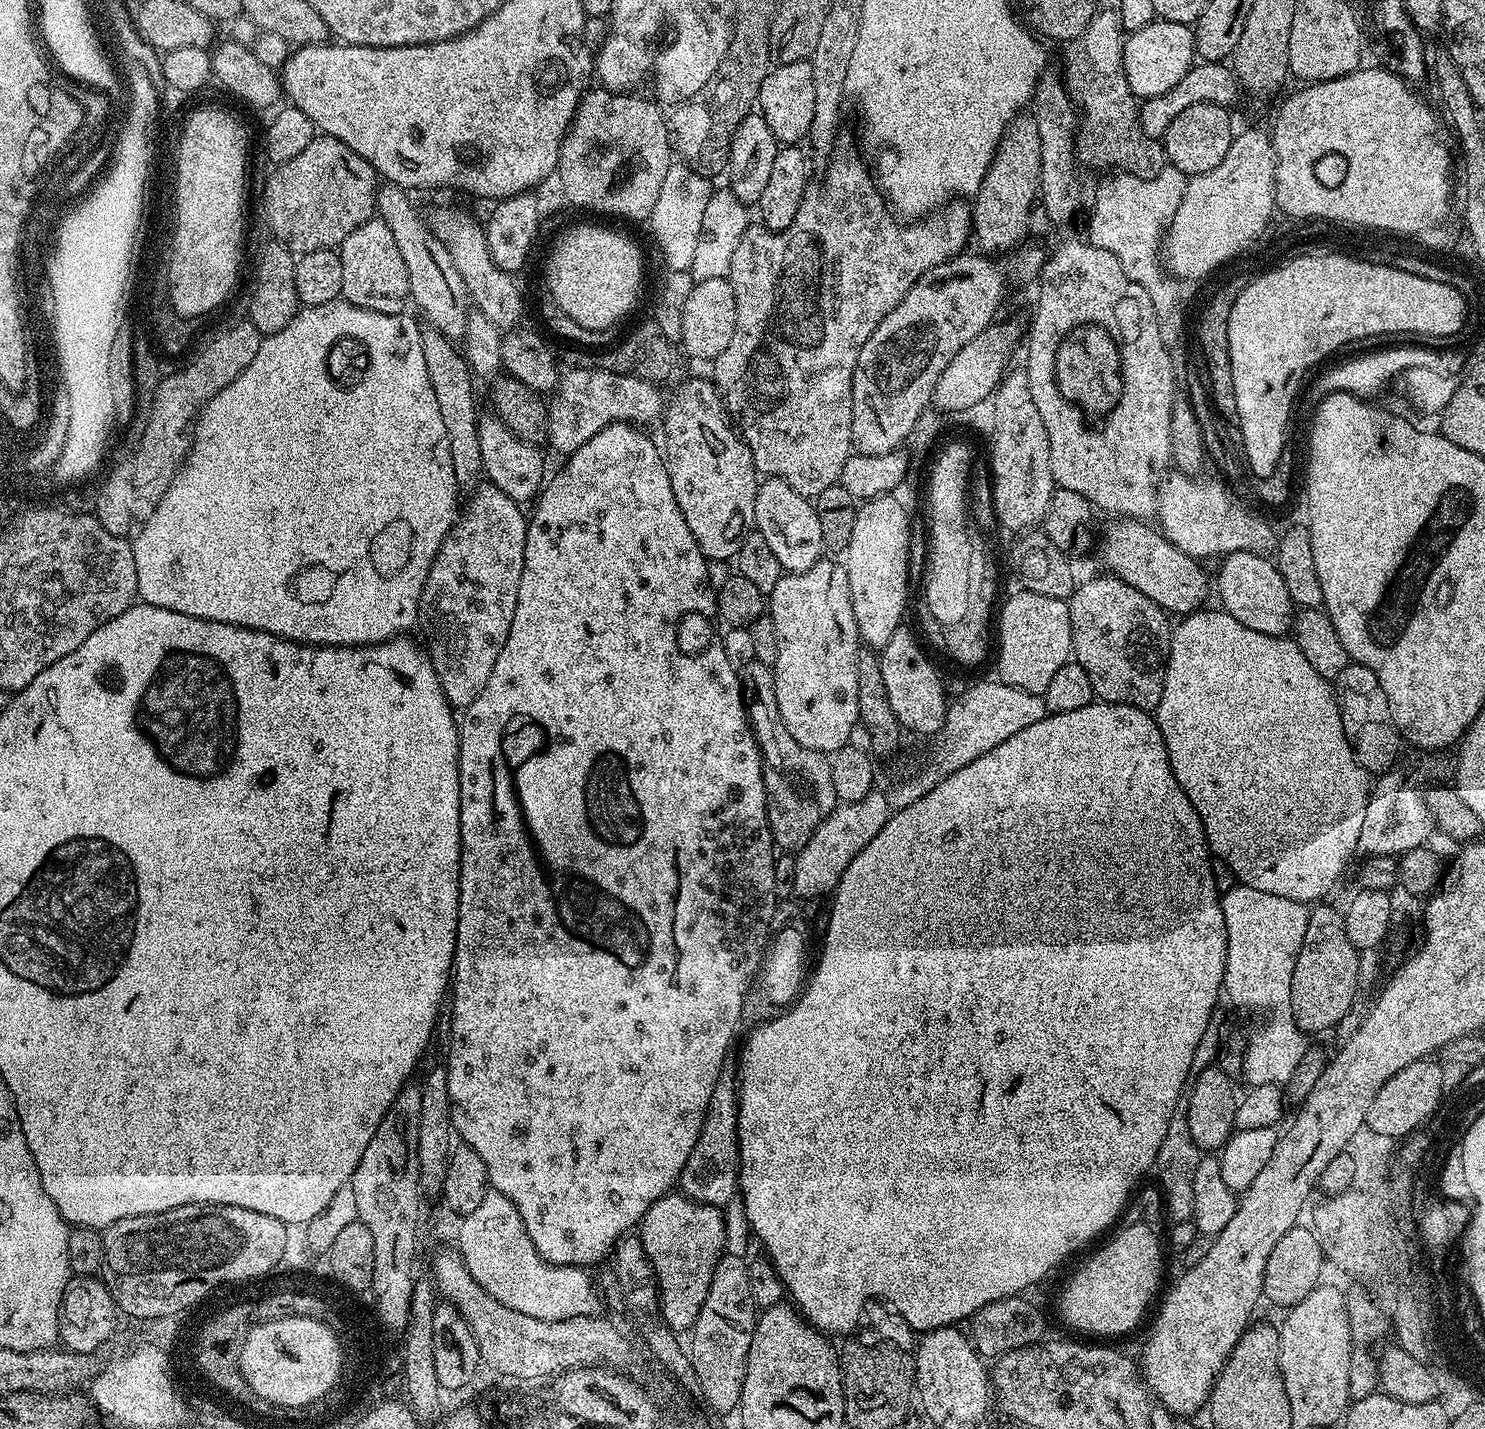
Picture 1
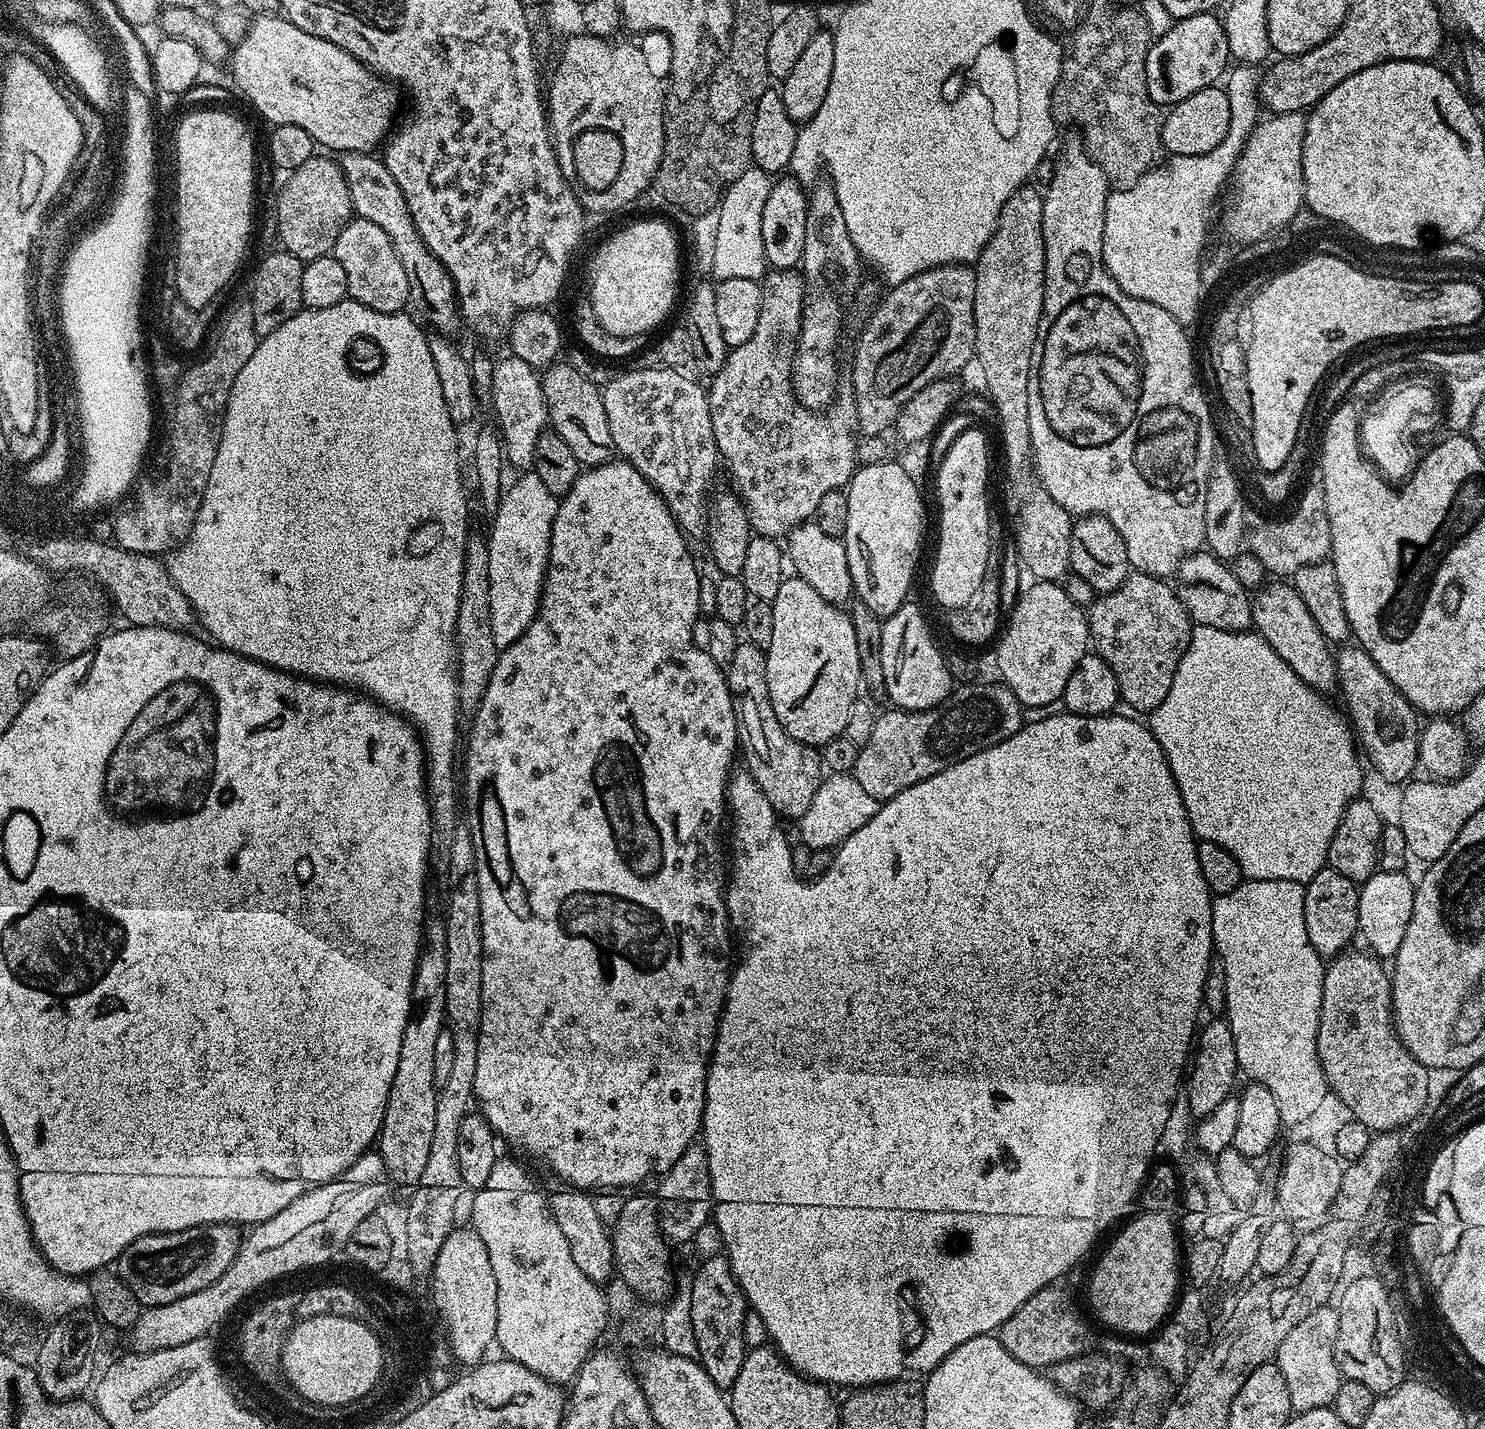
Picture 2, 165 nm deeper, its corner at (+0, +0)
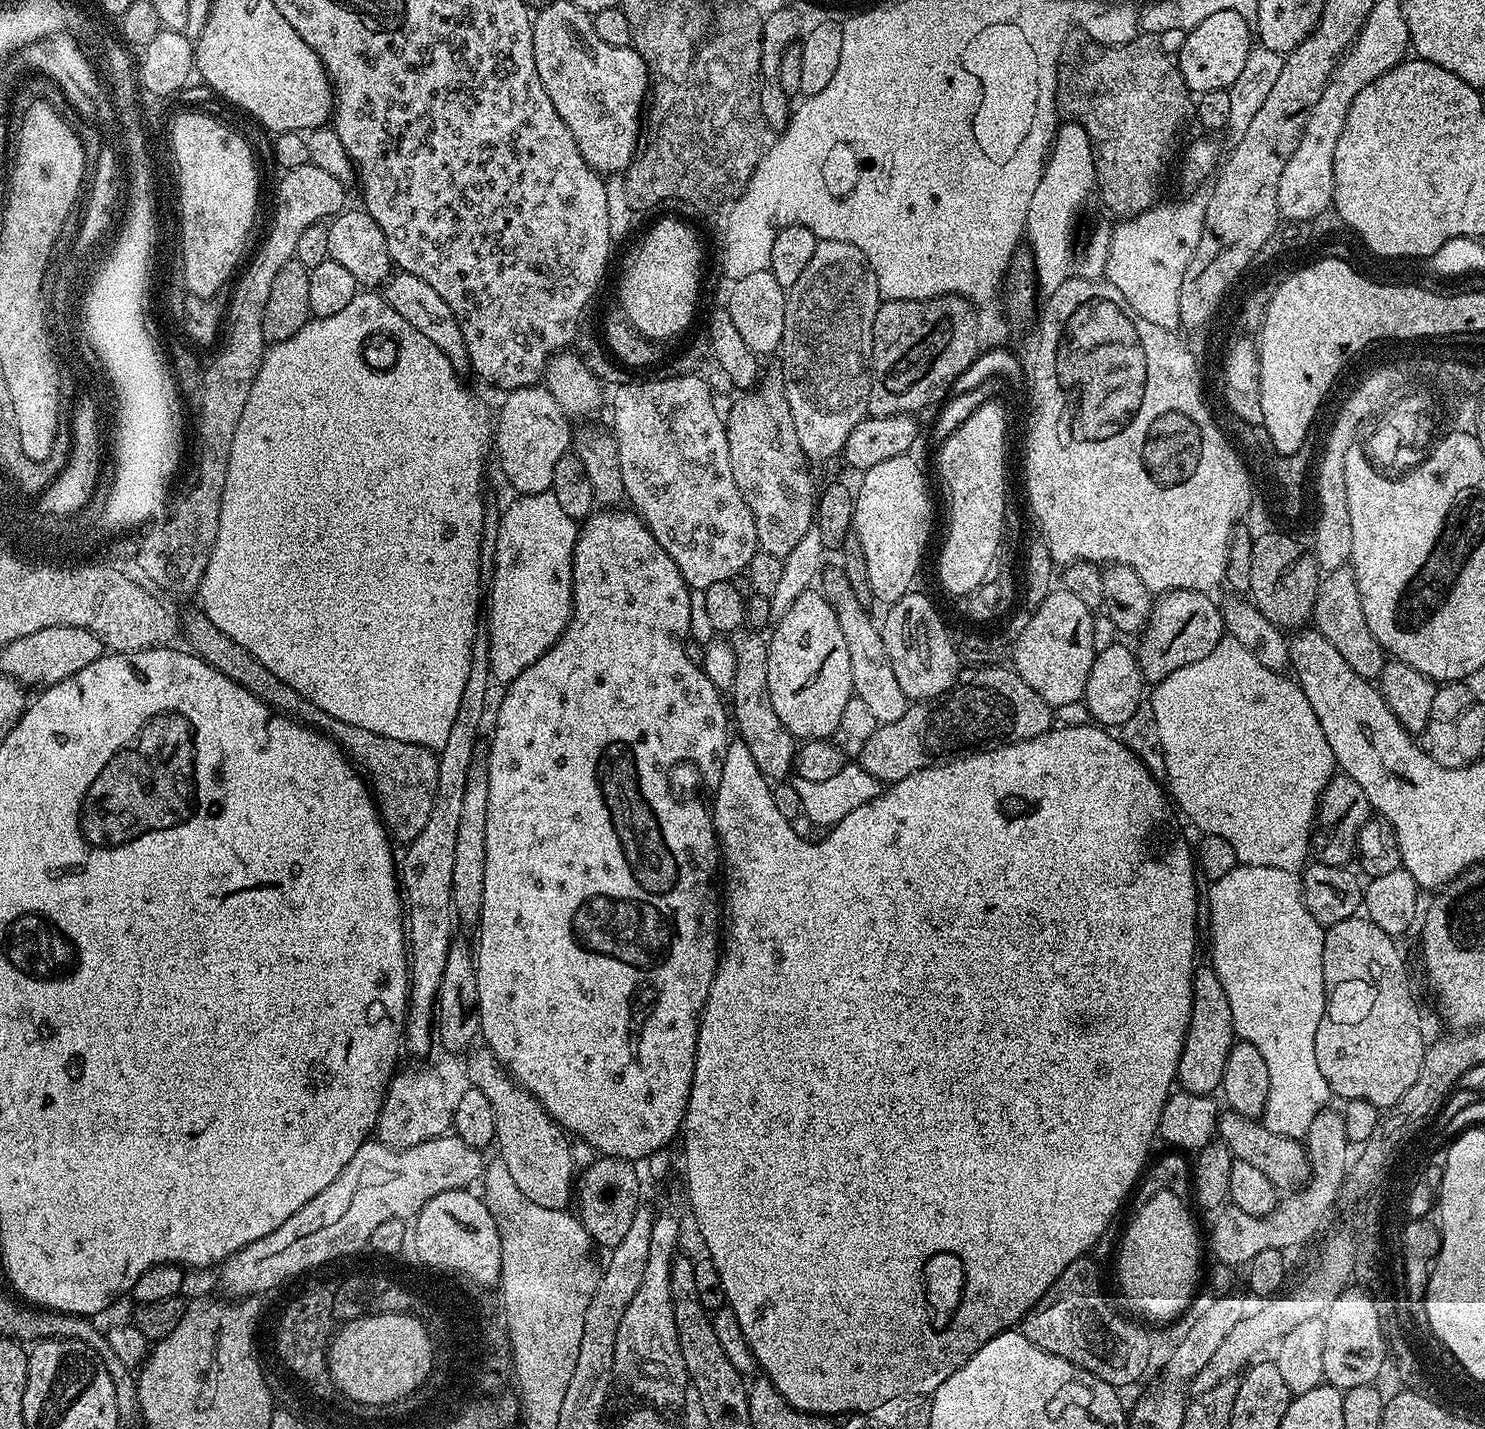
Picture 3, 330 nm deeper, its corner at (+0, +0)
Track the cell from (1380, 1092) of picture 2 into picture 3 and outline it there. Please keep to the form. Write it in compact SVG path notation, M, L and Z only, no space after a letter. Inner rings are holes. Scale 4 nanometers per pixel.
M1357 914L1346 918L1342 922L1331 925L1324 933L1324 953L1322 966L1324 967L1324 1013L1322 1022L1318 1022L1318 1034L1314 1034L1314 1058L1318 1058L1318 1070L1322 1070L1322 1078L1326 1078L1329 1093L1333 1097L1340 1096L1341 1101L1365 1100L1376 1108L1387 1110L1395 1106L1400 1098L1413 1086L1418 1079L1419 1070L1426 1049L1424 1042L1424 1024L1420 1021L1420 1008L1416 1005L1416 996L1412 993L1412 984L1408 981L1408 968L1404 965L1404 956L1400 953L1397 941L1386 930L1378 930L1374 922L1367 915Z

